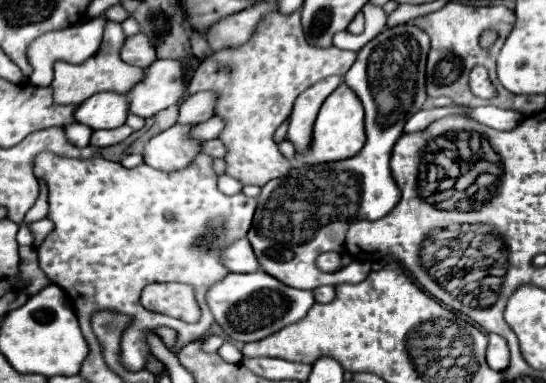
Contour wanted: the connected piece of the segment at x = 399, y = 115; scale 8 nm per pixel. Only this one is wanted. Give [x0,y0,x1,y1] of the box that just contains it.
[248,24,430,290]

